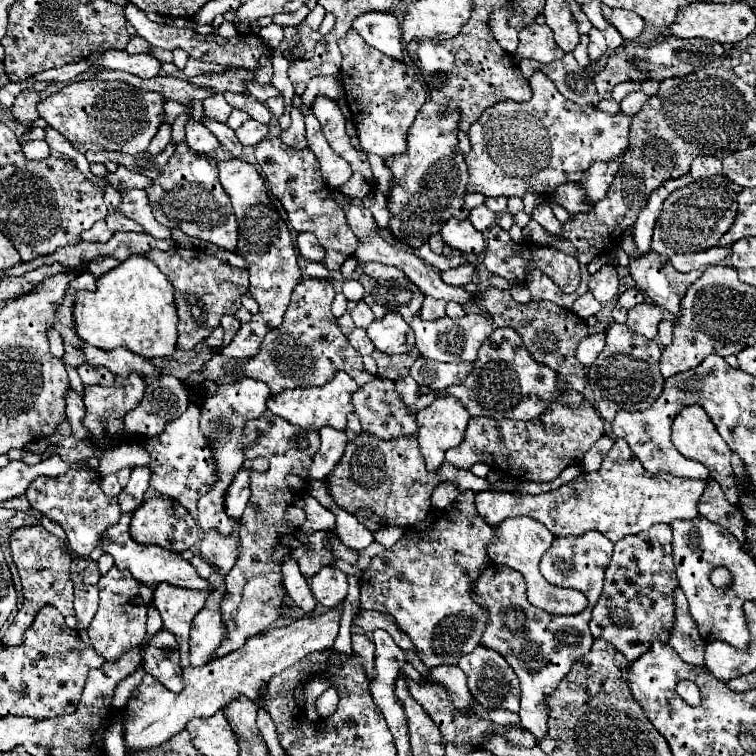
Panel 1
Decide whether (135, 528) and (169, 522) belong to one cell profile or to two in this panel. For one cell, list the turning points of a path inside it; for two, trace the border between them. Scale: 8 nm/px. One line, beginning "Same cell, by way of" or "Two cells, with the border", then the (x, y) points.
Same cell, by way of (160, 525)

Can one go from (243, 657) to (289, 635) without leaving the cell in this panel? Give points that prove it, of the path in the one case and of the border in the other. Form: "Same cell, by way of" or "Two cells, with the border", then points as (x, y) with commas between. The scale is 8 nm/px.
Same cell, by way of (255, 658)

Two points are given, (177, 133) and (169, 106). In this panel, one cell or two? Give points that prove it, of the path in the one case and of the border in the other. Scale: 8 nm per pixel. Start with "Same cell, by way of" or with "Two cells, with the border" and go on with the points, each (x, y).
Two cells, with the border (171, 125), (174, 123), (174, 120), (177, 119), (177, 117), (180, 117), (181, 115), (188, 113)

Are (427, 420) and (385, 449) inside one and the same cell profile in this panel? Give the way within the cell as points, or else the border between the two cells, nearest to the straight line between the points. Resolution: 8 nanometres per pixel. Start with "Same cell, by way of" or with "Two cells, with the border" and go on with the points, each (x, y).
Two cells, with the border (417, 435), (420, 452), (423, 454), (423, 459), (426, 461), (429, 471), (438, 471), (438, 468), (441, 468), (445, 461)

